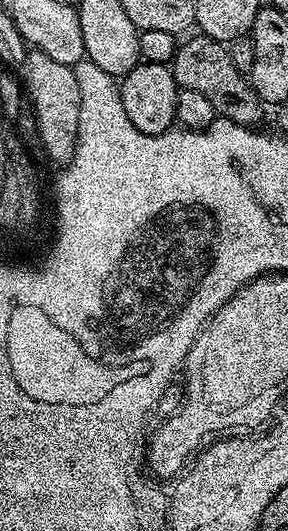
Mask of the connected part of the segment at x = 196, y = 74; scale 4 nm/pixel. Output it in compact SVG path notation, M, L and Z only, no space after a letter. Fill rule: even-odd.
M199 32L188 37L177 45L176 55L170 63L177 87L180 90L202 92L202 96L206 96L206 100L214 104L219 117L234 120L239 126L255 127L259 123L256 121L260 118L262 103L253 95L246 75L238 68L234 68L234 60L230 60L229 47Z

